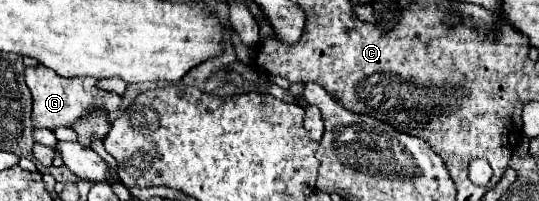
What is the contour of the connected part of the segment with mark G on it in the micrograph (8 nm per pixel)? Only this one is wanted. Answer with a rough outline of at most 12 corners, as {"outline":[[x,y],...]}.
{"outline":[[24,73],[34,129],[72,127],[92,111],[108,117],[122,95],[96,79]]}

